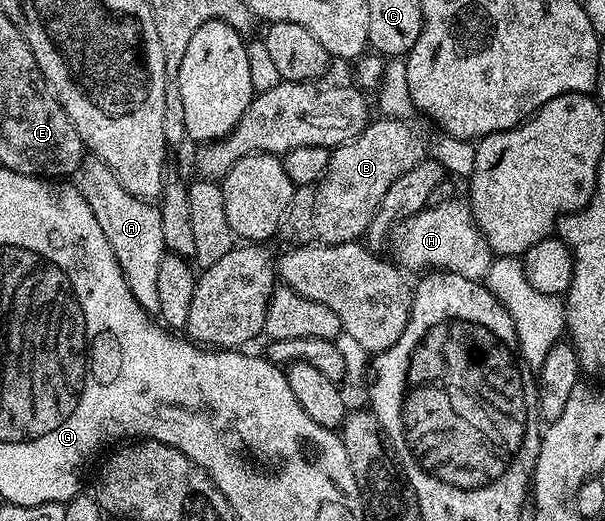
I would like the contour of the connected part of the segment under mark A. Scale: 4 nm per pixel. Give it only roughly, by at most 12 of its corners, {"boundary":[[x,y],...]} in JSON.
{"boundary":[[92,156],[75,185],[131,296],[159,308],[160,209]]}

